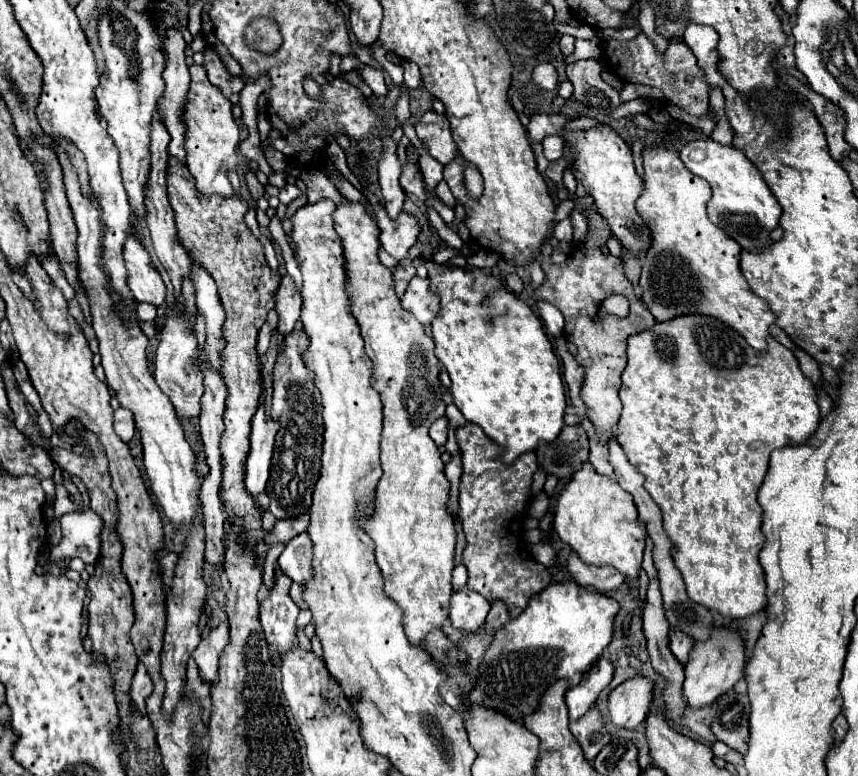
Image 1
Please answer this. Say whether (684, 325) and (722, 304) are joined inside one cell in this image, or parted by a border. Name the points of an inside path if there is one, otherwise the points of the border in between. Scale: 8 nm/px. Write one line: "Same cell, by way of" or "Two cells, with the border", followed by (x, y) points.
Two cells, with the border (657, 321), (665, 322), (681, 315), (708, 315), (713, 316), (713, 319), (720, 319), (723, 323), (727, 324), (727, 327), (734, 328), (744, 338)

